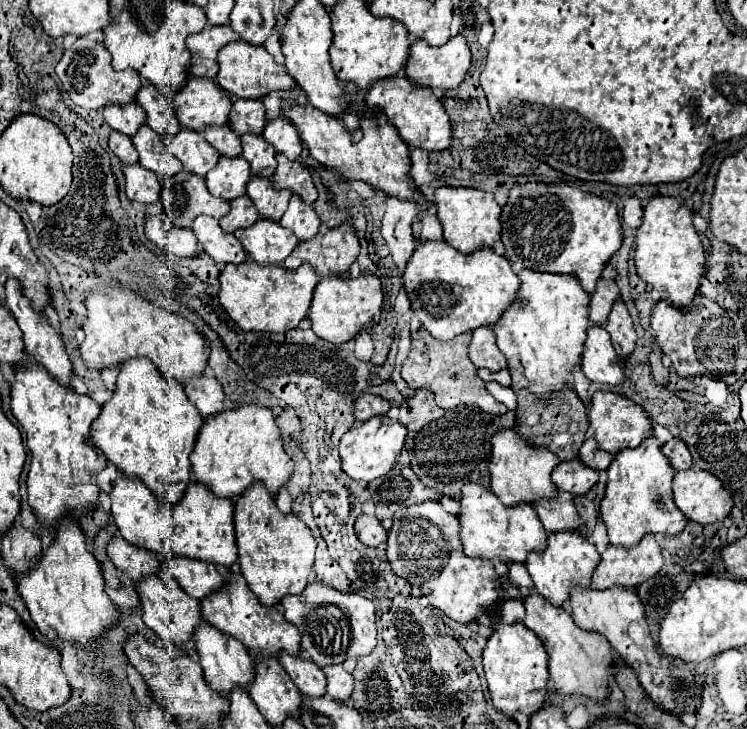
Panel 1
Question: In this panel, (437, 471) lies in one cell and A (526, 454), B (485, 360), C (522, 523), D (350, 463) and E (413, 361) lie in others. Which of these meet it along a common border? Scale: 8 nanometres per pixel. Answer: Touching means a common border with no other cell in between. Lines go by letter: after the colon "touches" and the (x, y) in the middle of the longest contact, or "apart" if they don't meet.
A: touches (491, 453)
B: apart
C: touches (471, 482)
D: touches (406, 431)
E: touches (436, 401)

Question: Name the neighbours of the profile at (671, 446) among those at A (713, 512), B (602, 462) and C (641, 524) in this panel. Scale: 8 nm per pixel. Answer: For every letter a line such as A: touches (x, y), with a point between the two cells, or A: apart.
A: touches (684, 469)
B: apart
C: touches (668, 460)

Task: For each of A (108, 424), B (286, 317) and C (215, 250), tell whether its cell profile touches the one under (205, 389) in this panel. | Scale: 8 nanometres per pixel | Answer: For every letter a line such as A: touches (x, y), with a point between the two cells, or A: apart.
A: touches (192, 403)
B: apart
C: apart

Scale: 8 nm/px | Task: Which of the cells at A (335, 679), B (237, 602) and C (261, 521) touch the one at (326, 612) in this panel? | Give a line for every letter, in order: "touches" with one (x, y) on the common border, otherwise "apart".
A: touches (330, 665)
B: touches (298, 631)
C: touches (299, 594)

